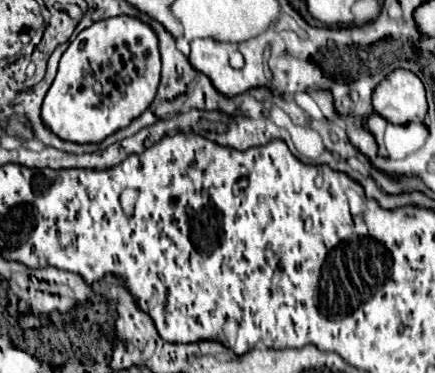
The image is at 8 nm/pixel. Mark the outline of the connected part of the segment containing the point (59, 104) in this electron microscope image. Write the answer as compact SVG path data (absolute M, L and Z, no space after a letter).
M113 16L93 22L63 52L57 76L41 104L41 120L61 140L99 144L149 108L159 76L157 36L149 24L133 16Z

